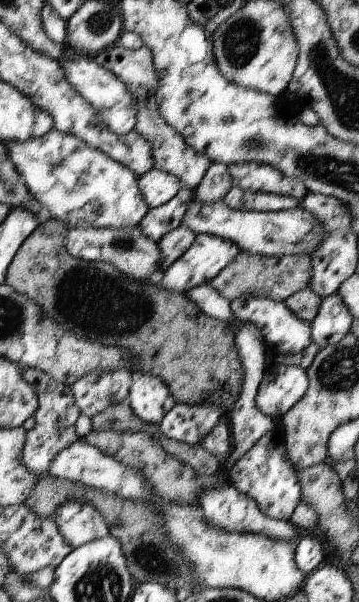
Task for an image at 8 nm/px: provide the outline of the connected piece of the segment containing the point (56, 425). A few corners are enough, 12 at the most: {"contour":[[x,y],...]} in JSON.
{"contour":[[45,371],[23,377],[39,398],[23,464],[42,477],[50,460],[79,440],[81,412],[70,387]]}

